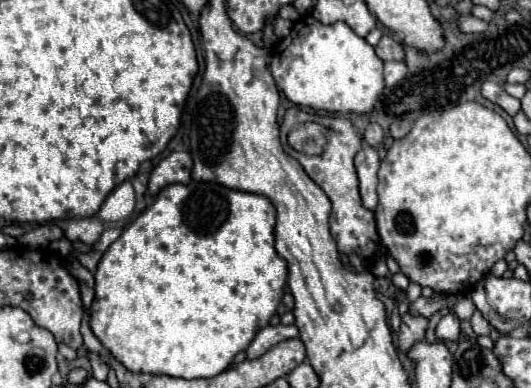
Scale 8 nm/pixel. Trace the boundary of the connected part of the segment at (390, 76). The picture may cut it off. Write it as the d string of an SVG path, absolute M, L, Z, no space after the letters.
M384 62L384 80L386 86L394 86L402 82L406 76L406 64L404 62Z

